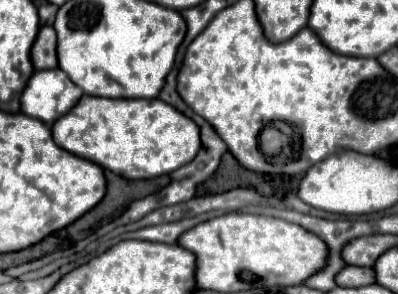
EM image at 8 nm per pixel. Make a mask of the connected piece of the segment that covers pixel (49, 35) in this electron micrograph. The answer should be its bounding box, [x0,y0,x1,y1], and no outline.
[32,26,56,70]

